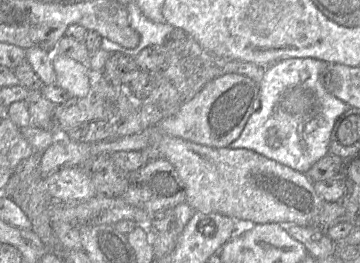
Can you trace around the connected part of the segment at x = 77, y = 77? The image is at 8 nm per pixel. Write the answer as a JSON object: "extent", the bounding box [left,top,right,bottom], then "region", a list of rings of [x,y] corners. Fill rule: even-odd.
{"extent":[52,53,93,98],"region":[[[58,53],[53,54],[52,61],[56,73],[56,85],[67,91],[72,98],[87,96],[93,75],[87,65]]]}

